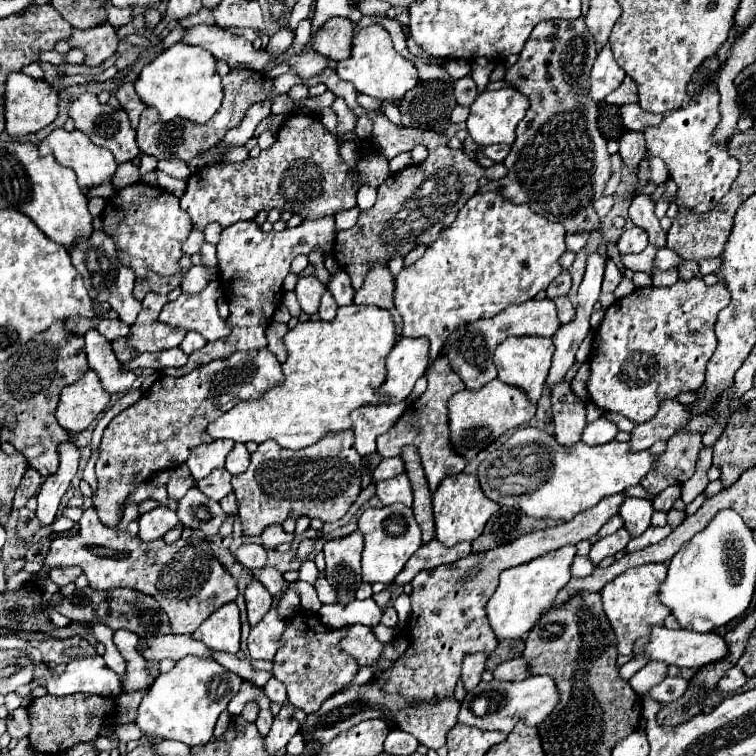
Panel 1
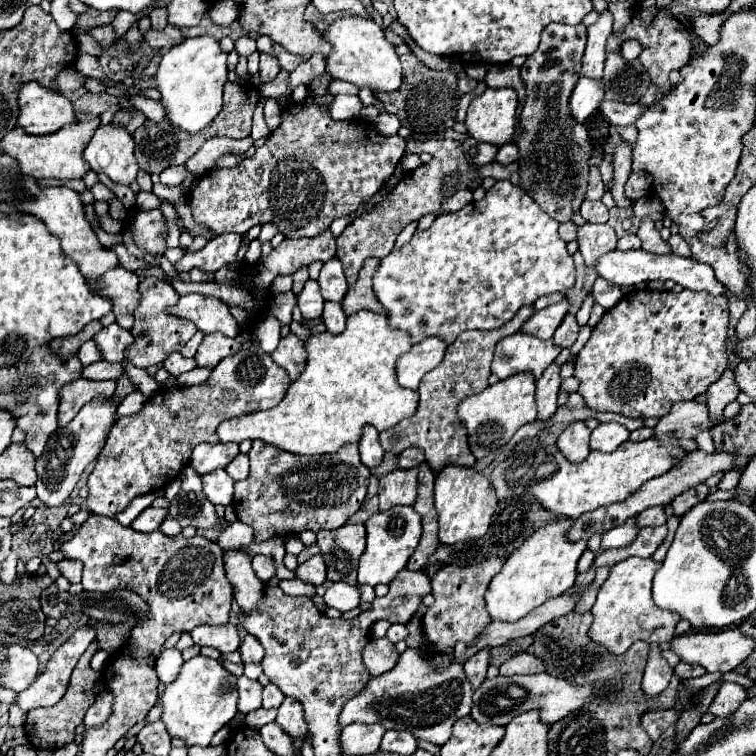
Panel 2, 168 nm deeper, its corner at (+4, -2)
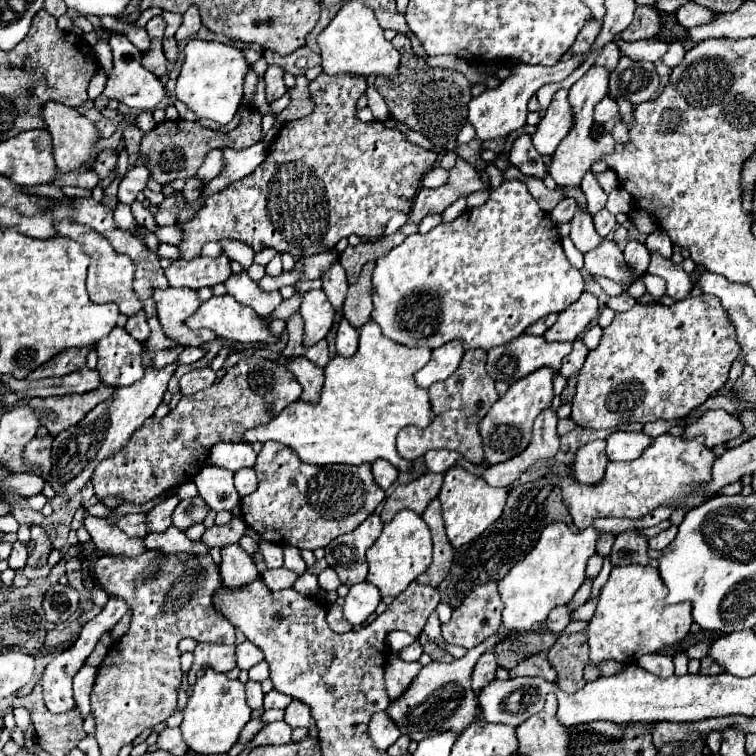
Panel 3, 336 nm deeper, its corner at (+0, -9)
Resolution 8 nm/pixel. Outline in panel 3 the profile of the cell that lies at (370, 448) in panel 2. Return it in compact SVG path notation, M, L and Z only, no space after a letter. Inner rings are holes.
M376 460L372 464L372 474L374 474L374 480L382 486L382 490L388 490L398 478L398 470L390 462L384 462L384 460Z

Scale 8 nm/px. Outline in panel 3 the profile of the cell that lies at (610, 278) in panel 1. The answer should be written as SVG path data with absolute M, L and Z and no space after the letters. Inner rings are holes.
M622 294L622 296L616 296L616 298L610 298L610 300L608 300L608 306L610 306L612 310L616 310L616 312L626 312L626 310L630 310L634 304L636 304L636 300L634 300L630 294Z

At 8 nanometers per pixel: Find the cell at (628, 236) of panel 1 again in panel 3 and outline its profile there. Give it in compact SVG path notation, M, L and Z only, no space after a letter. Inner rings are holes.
M628 242L624 248L624 262L632 270L632 274L644 274L648 270L650 252L640 242Z

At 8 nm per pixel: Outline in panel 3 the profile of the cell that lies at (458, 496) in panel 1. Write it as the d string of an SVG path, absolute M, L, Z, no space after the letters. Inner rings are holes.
M452 466L444 474L444 486L440 490L438 500L442 502L442 518L448 532L448 538L454 548L460 548L462 544L478 538L496 518L500 518L504 502L506 502L508 490L492 488L488 482L484 482L482 476L474 476L462 466Z

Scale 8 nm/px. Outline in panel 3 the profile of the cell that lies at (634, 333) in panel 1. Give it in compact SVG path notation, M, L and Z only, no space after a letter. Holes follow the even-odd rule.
M692 296L674 302L672 306L664 306L660 302L636 304L628 312L618 312L612 324L604 328L600 346L588 352L572 398L572 420L582 428L608 430L630 422L646 424L662 418L684 418L726 384L728 370L738 354L740 346L736 342L734 326L728 322L728 314L722 310L716 296Z

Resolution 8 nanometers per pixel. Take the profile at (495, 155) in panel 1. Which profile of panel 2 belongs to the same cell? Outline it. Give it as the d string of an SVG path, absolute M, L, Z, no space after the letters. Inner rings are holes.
M506 143L506 145L500 147L498 153L496 153L496 161L502 163L502 165L512 163L514 159L516 159L516 147L514 147L514 143Z

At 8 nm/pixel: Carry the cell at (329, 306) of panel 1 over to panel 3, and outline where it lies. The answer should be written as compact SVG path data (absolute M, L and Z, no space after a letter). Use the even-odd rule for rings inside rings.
M342 318L336 334L336 352L344 358L352 358L356 350L358 350L358 330L350 326L346 318Z

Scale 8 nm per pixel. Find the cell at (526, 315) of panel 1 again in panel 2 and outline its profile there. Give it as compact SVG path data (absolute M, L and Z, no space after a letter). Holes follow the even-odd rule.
M564 299L564 301L556 303L556 305L550 305L546 309L534 311L524 321L524 325L520 327L520 331L526 333L526 335L534 335L538 339L552 339L556 327L560 325L560 319L568 313L568 307L570 307L570 303Z

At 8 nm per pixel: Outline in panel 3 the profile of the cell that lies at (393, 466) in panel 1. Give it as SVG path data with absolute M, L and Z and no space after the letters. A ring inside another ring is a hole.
M430 450L428 454L424 454L426 458L426 466L430 472L446 472L448 468L452 468L458 460L460 460L460 452L454 450Z

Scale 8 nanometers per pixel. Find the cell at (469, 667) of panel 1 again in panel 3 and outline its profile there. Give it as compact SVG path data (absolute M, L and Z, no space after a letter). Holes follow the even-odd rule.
M486 652L480 656L480 660L476 662L474 666L474 672L472 672L472 690L474 692L480 692L484 686L488 686L492 680L494 680L494 674L496 674L496 658L492 652Z

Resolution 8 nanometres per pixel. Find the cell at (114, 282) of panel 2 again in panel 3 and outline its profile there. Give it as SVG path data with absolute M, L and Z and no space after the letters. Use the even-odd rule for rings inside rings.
M144 312L142 314L136 314L136 316L130 316L128 322L126 322L126 330L138 342L146 342L148 340L148 334L150 334L150 328L148 328L148 322L146 322Z

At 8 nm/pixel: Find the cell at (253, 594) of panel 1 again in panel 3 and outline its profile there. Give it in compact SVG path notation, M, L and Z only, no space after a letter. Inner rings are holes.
M238 544L222 546L220 552L222 552L220 576L228 588L240 588L258 578L258 570L252 558Z

